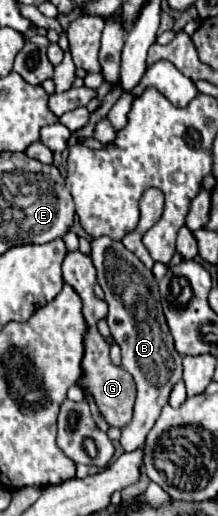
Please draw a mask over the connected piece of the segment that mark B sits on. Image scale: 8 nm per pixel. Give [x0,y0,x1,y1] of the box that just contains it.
[91,237,181,451]

